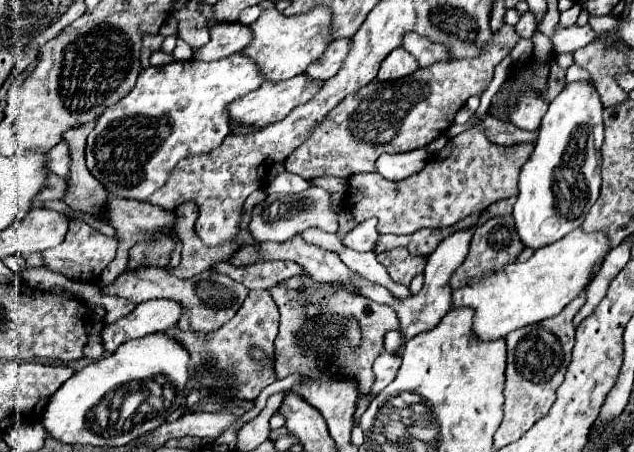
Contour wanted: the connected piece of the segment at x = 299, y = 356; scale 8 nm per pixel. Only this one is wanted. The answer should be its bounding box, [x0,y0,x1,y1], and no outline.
[269,283,399,395]

